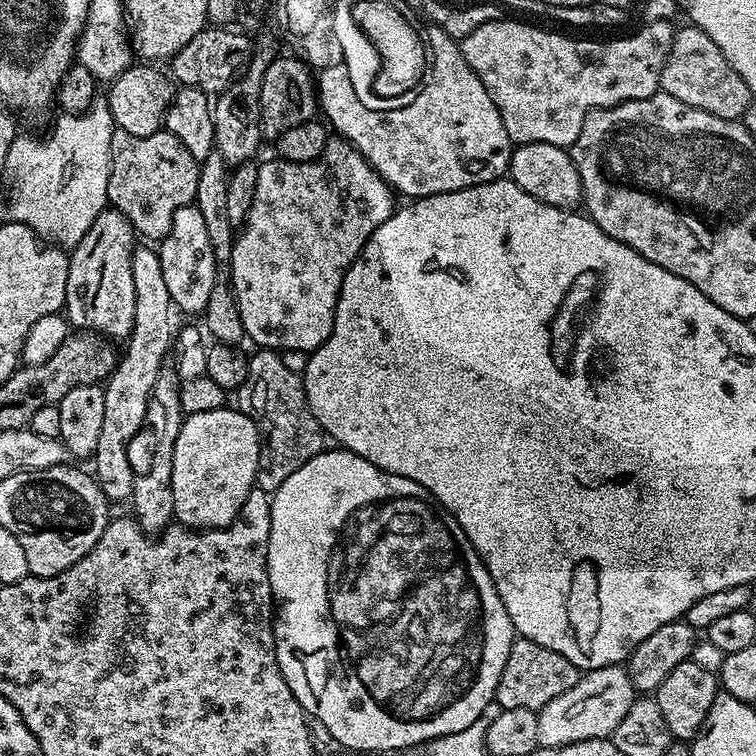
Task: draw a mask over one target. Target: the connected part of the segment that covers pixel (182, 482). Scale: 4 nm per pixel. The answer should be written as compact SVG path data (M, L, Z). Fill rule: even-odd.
M225 406L218 410L209 410L207 414L185 416L184 423L180 425L180 433L174 442L172 455L174 462L172 489L174 490L175 519L183 527L197 530L224 528L236 519L246 498L252 493L260 455L260 432L249 416L235 407L232 408Z

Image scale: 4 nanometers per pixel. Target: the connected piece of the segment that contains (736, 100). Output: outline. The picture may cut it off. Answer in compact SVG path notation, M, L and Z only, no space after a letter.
M687 27L673 35L672 49L662 66L659 91L678 98L678 102L686 102L686 106L706 110L706 114L740 120L754 103L753 92L748 89L746 82L742 82L734 66L726 62L722 50L714 46L714 42L701 28Z

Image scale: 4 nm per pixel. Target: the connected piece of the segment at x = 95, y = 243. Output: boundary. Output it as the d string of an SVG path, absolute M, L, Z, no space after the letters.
M111 206L105 208L98 218L94 218L94 226L86 230L82 242L71 249L68 258L68 277L66 278L66 298L63 311L73 329L103 336L109 341L123 341L132 333L134 322L134 274L130 274L130 258L134 247L132 224Z

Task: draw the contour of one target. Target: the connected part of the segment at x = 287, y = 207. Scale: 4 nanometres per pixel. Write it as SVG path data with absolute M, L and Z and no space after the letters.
M342 138L329 139L326 149L314 162L299 164L279 158L271 159L265 164L261 163L258 167L258 186L254 190L254 202L250 206L247 220L244 221L235 237L230 283L236 296L237 309L240 311L241 326L249 341L252 339L256 346L264 350L280 352L296 350L308 354L315 351L318 346L322 346L322 342L326 342L326 338L330 338L330 330L334 326L334 310L338 302L338 294L342 290L344 276L348 273L349 266L356 261L358 254L366 246L370 234L374 234L374 230L378 230L378 226L382 226L382 222L386 222L386 218L392 216L396 209L395 195L393 189L370 167L360 152Z

